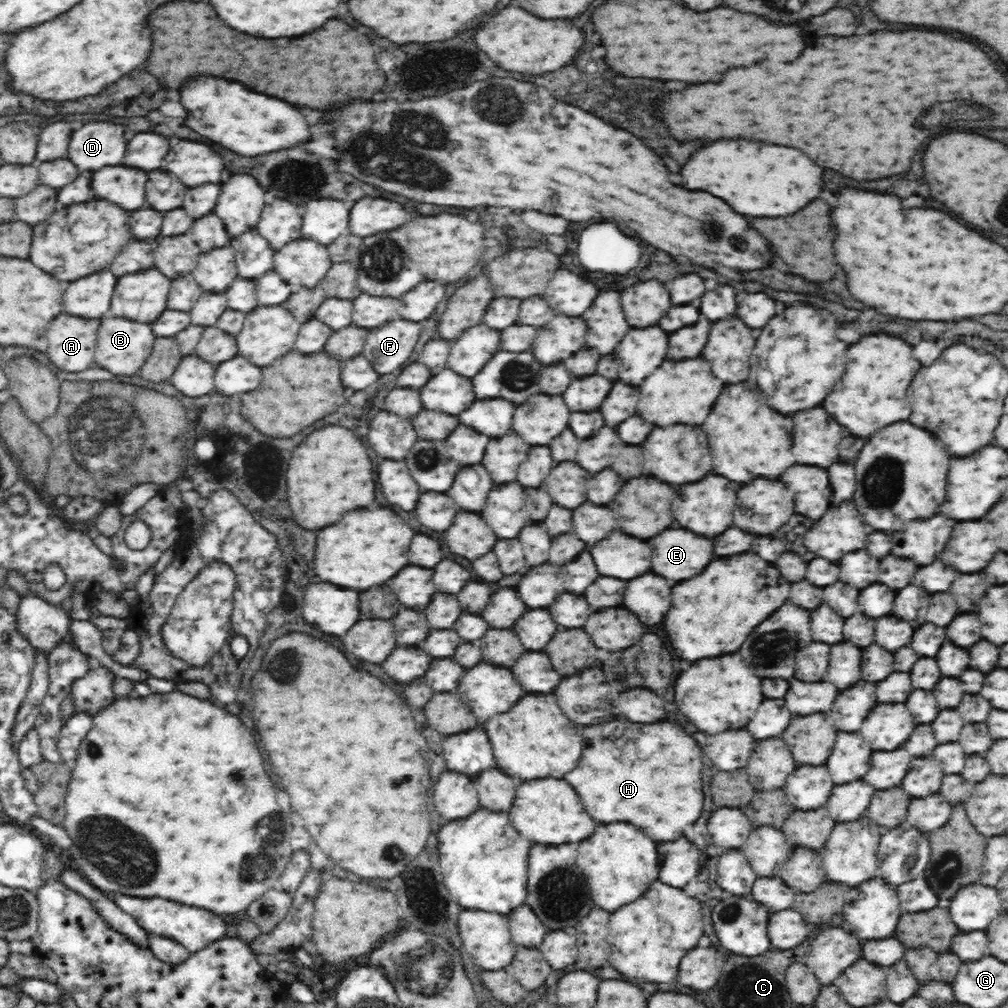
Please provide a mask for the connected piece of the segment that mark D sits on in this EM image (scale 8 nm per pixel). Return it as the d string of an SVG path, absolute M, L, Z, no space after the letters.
M86 122L70 136L68 158L80 170L98 170L108 164L122 164L126 152L124 128L108 122Z

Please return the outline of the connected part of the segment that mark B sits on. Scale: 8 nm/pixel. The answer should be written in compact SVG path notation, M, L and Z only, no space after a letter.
M104 318L98 326L98 340L96 340L96 364L116 374L116 376L132 376L142 368L146 358L152 352L156 336L150 324L140 324L134 320L124 318Z

